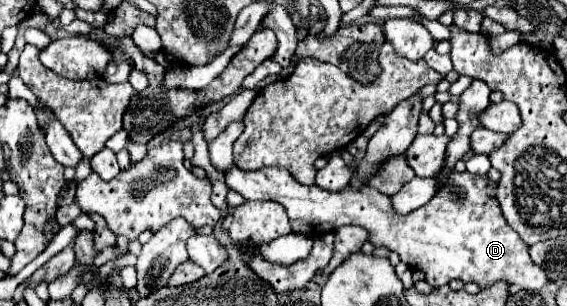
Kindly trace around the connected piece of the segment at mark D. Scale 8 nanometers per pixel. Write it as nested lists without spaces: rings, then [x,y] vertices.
[[[278,166],[260,172],[240,168],[228,170],[226,184],[246,200],[280,202],[290,216],[292,232],[304,236],[318,236],[334,232],[346,224],[358,224],[370,232],[370,242],[398,252],[402,262],[422,270],[426,282],[434,288],[448,284],[452,278],[458,278],[464,284],[476,282],[480,288],[504,280],[524,290],[540,290],[548,282],[544,270],[532,262],[528,244],[518,238],[518,232],[512,230],[502,216],[502,208],[496,200],[496,182],[488,176],[476,176],[470,172],[460,174],[454,170],[440,186],[438,194],[426,206],[410,214],[398,214],[392,208],[390,196],[372,186],[346,186],[340,192],[330,192],[320,186],[304,186],[296,182],[288,170]]]

